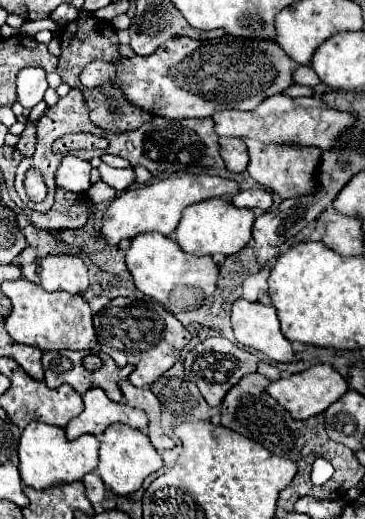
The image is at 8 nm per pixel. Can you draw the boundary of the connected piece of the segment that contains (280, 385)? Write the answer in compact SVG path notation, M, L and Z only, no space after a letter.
M328 363L324 365L314 365L298 375L292 375L288 379L278 379L274 383L268 385L268 393L284 407L288 409L288 413L292 413L292 417L296 419L310 419L318 413L324 413L328 409L328 405L332 405L334 401L338 401L344 393L348 391L348 383L344 381L344 377L340 373L336 373L336 369Z

